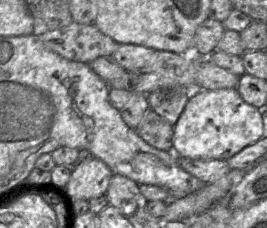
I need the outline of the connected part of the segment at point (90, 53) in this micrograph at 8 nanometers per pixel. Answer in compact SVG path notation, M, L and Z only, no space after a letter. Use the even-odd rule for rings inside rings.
M75 22L38 37L48 50L65 59L86 64L100 56L111 56L118 45L94 24Z

